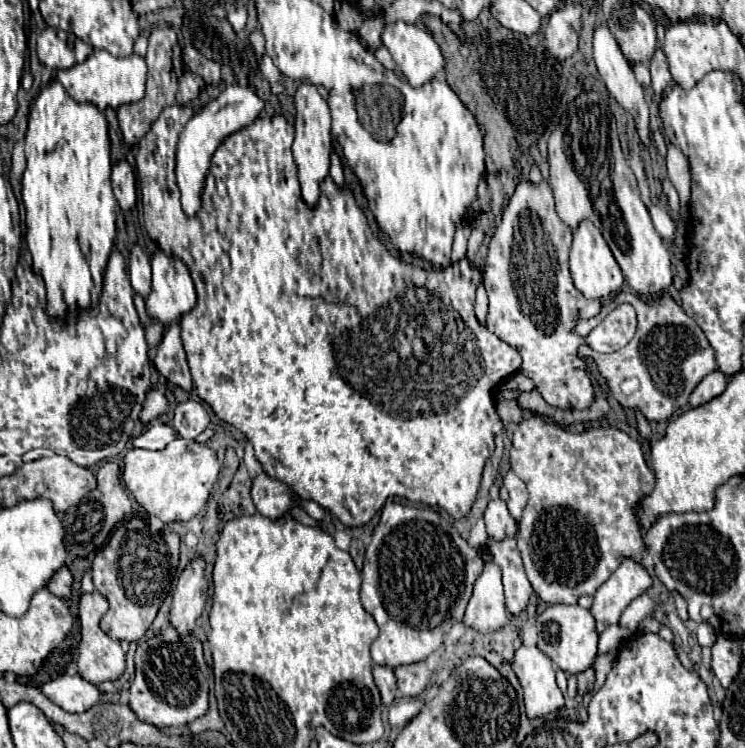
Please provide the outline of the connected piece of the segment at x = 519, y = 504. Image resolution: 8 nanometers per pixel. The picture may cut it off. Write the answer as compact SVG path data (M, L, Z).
M509 470L503 478L503 486L507 488L509 492L509 500L507 500L507 506L509 506L509 512L515 520L521 518L521 512L525 508L525 502L527 502L527 488L525 484L515 476L513 470Z

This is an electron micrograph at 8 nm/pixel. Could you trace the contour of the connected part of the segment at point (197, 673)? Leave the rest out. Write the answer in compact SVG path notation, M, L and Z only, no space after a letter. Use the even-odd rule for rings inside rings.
M167 626L163 634L157 634L145 642L139 644L135 654L135 678L129 688L129 706L137 714L141 722L153 724L157 728L167 726L183 726L191 724L195 718L203 716L209 708L209 666L203 658L203 646L193 636L181 636L173 630L173 626Z

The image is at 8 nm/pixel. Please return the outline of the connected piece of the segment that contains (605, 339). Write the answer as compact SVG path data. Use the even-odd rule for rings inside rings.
M621 304L597 328L593 328L587 338L583 338L583 344L595 352L617 352L633 338L635 326L633 306Z

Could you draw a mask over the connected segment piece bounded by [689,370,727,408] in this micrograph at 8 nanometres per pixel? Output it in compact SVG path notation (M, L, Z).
M715 370L713 374L707 374L699 382L697 390L693 390L693 394L689 398L689 406L697 408L697 406L703 406L703 404L711 402L713 398L717 398L725 392L725 386L727 386L727 378L719 370Z

